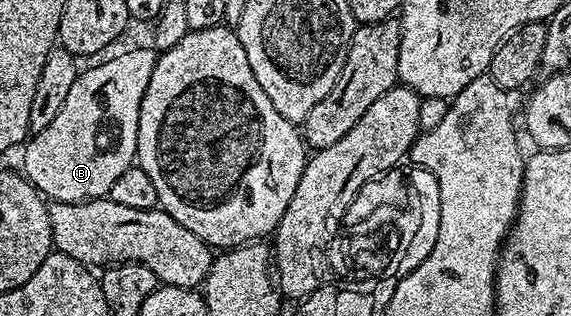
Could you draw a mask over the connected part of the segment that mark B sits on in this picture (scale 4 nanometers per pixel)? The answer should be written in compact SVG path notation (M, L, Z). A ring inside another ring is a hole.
M152 47L129 49L118 57L106 56L101 59L106 61L98 60L93 63L98 65L78 72L59 115L23 145L23 173L38 193L50 202L65 203L108 197L115 179L134 164L137 156L139 107L158 56L158 50Z

